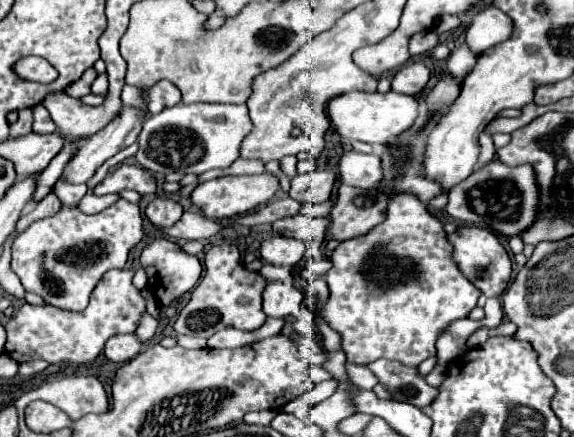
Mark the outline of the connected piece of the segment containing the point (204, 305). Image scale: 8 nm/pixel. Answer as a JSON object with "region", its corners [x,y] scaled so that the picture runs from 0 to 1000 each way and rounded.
{"region":[[[382,558],[357,572],[357,627],[350,645],[336,659],[329,691],[315,705],[301,755],[308,764],[364,773],[385,751],[416,751],[444,755],[462,737],[455,705],[455,673],[465,654],[465,641],[451,622],[437,622],[420,600],[420,581],[406,558]]]}

